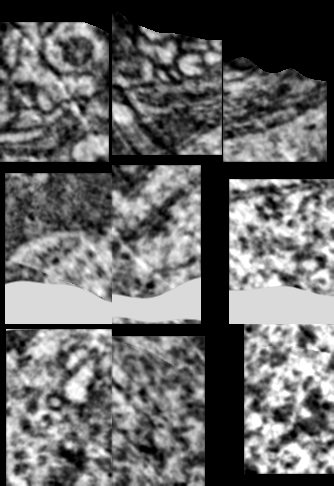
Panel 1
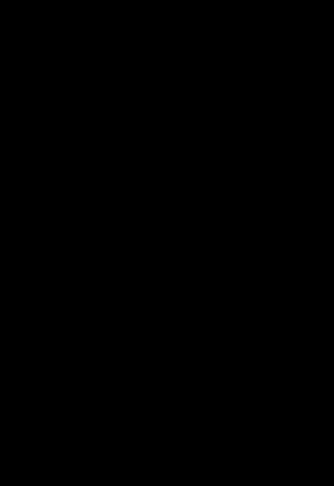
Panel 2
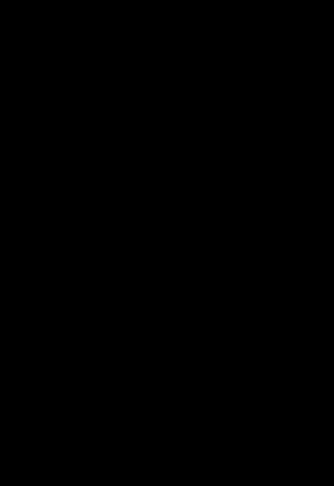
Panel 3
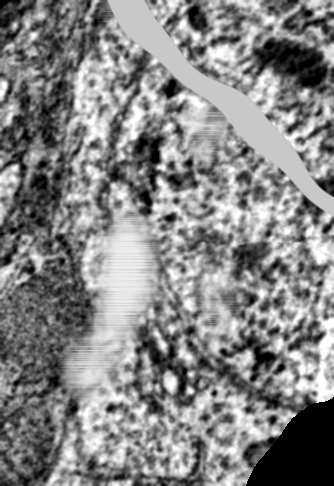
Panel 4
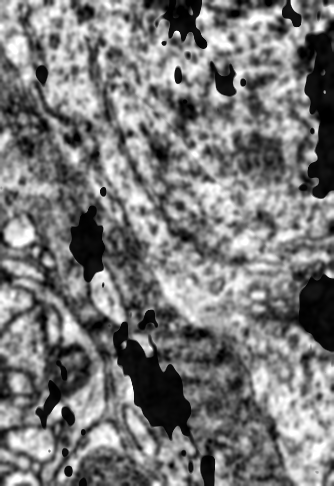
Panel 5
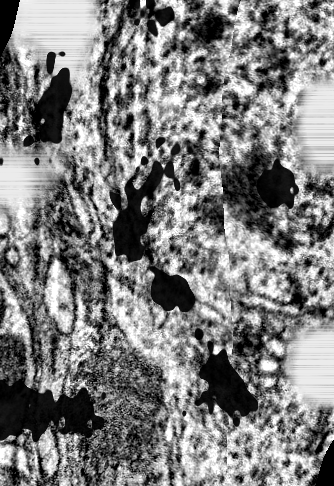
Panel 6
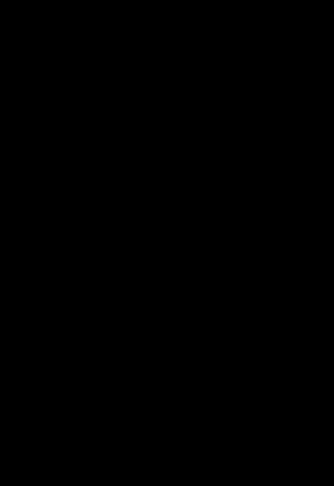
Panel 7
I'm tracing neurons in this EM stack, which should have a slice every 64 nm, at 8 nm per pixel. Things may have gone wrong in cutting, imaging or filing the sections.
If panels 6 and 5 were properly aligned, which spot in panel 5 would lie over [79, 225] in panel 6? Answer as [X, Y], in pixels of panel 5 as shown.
[103, 208]

